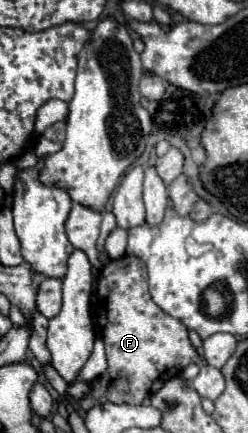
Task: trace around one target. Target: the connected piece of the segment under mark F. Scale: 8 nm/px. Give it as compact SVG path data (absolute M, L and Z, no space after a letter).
M126 255L104 265L98 281L98 327L106 345L108 371L92 381L90 393L80 399L82 409L102 403L140 405L154 391L186 365L198 361L198 353L188 339L188 329L174 317L166 315L148 293L148 277L138 257Z

